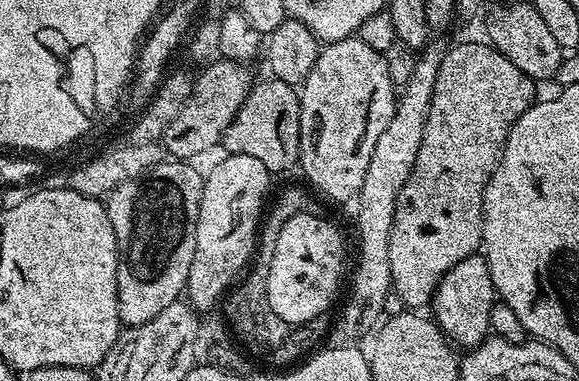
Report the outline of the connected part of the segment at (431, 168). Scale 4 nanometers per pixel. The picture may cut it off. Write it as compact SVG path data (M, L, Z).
M486 42L483 43L459 43L456 47L448 46L444 50L441 69L437 69L437 89L433 89L433 101L429 105L429 117L425 121L425 137L421 137L421 150L417 153L413 173L409 173L409 181L405 181L395 202L395 216L389 233L389 269L391 270L391 285L394 294L396 296L399 294L399 299L403 302L402 306L407 309L423 309L426 303L428 306L435 298L435 290L444 273L453 269L453 265L457 265L457 261L465 261L465 257L476 254L480 250L483 241L485 185L494 173L495 166L499 164L499 154L503 152L503 146L509 137L509 129L513 129L513 125L521 117L521 113L529 110L531 104L537 99L537 94L535 95L536 80L521 73L521 69L517 69L517 65L513 65L513 61L509 61L509 57L502 55L496 47L492 47Z

